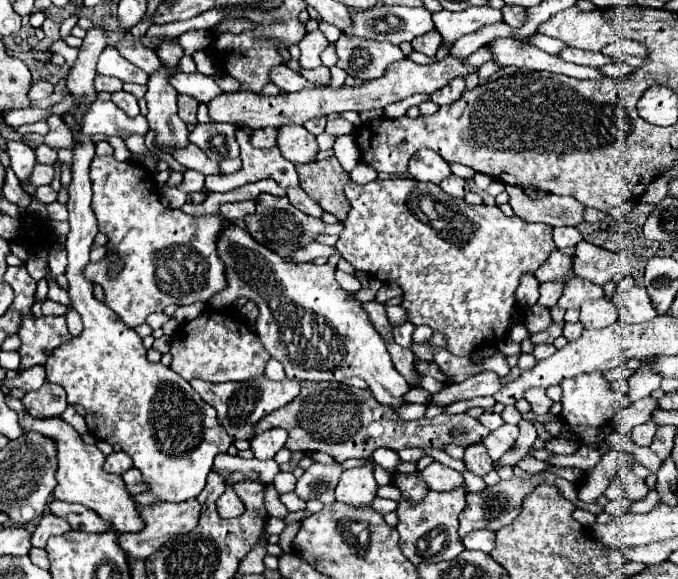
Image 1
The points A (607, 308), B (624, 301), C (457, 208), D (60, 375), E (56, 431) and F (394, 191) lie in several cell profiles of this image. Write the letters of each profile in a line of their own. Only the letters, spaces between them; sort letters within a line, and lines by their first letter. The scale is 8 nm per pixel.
A
B
C F
D
E

